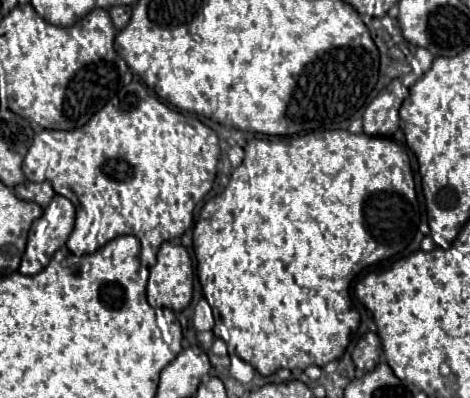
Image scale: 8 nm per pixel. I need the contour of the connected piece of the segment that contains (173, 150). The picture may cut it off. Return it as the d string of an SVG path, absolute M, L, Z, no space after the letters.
M133 81L101 109L85 127L73 131L43 129L35 135L25 159L23 173L33 183L51 181L55 193L67 197L77 209L75 229L67 239L67 247L75 255L93 253L119 235L135 235L141 241L143 265L155 263L161 243L181 237L193 223L193 207L209 193L219 161L219 139L213 129L197 117L183 115L161 103L149 89Z

